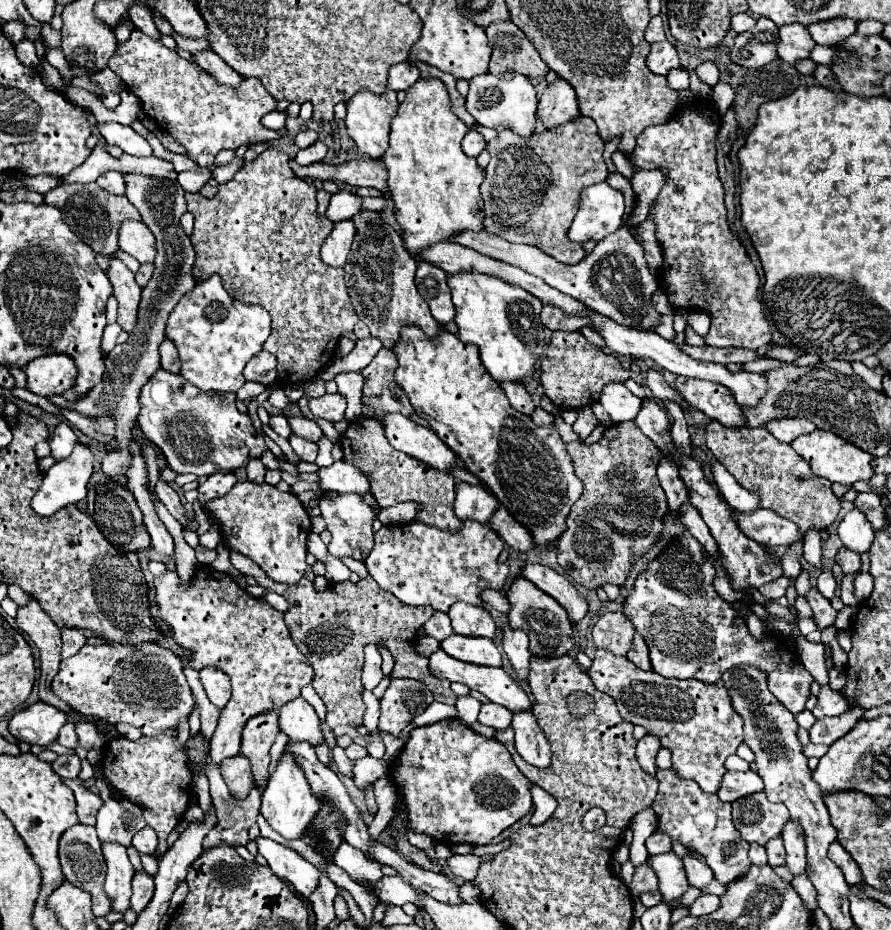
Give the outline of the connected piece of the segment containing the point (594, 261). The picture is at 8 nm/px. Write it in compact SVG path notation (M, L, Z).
M625 225L613 235L609 235L607 239L599 241L597 247L577 265L563 265L551 259L549 255L545 255L543 251L539 251L537 247L505 243L505 239L499 239L487 231L463 231L463 233L453 235L451 241L463 247L469 247L473 251L479 251L481 255L521 267L523 271L535 277L541 277L547 285L585 303L593 311L621 325L643 327L647 331L659 321L659 313L653 309L653 303L651 303L651 295L657 291L657 277L651 275L651 271L647 269L643 247L633 239L631 231L627 231Z

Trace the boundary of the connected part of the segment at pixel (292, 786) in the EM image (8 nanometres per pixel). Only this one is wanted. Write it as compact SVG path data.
M283 751L267 789L263 791L263 805L261 805L261 815L267 819L267 823L281 833L285 839L299 839L305 833L305 827L309 821L317 815L319 811L319 801L313 795L309 781L301 769L301 765L295 761L295 755L289 751Z

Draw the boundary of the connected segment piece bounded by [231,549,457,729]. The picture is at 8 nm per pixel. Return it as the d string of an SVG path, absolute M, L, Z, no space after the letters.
M231 549L231 563L237 571L255 577L255 581L279 595L283 595L289 603L289 611L285 613L285 623L289 627L289 633L303 651L305 657L309 657L315 677L313 687L317 695L327 705L327 725L331 729L339 725L359 727L363 725L365 715L365 703L363 703L363 687L361 687L361 667L363 667L363 647L367 643L385 645L389 653L395 659L395 677L405 679L417 679L427 685L427 689L433 693L435 701L455 705L457 695L451 691L447 679L439 679L429 673L427 657L419 655L415 645L417 637L415 631L419 625L423 625L435 611L431 607L411 607L395 599L395 595L383 591L371 577L361 579L359 583L343 581L343 583L329 583L325 591L315 591L313 581L301 579L295 585L279 585L275 581L269 581L263 577L263 571L245 555Z

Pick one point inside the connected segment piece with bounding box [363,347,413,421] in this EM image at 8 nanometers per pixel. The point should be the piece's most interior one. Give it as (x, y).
(381, 392)

